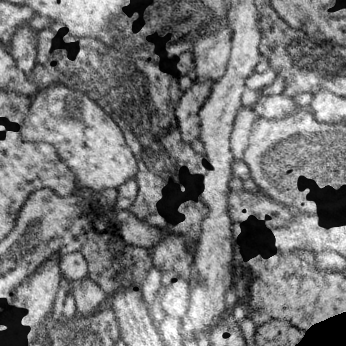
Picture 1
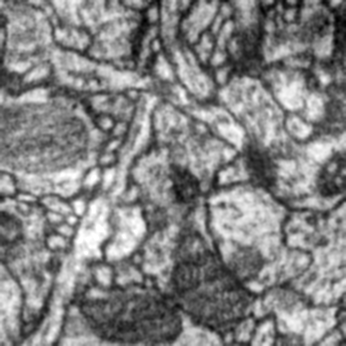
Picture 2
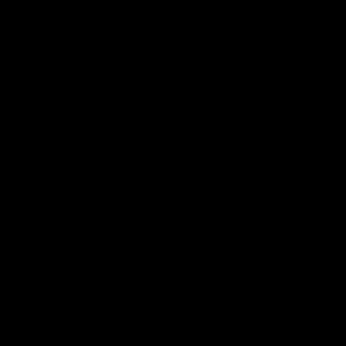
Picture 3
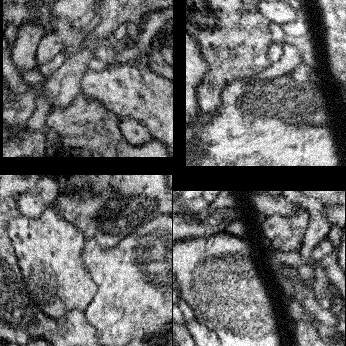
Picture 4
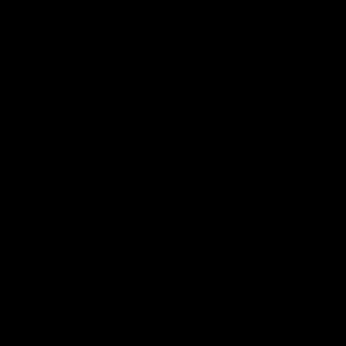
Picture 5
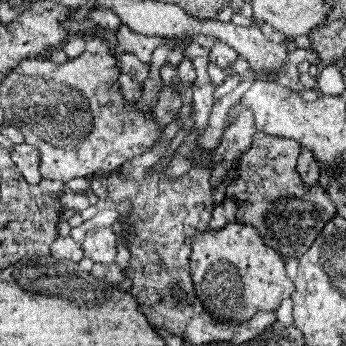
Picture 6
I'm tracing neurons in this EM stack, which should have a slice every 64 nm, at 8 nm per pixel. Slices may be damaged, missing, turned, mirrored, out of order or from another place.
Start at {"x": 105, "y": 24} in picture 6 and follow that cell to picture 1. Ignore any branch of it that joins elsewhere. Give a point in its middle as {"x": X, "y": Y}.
{"x": 333, "y": 262}

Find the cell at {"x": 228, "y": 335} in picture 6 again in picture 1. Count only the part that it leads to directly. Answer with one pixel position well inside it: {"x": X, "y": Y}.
{"x": 168, "y": 170}

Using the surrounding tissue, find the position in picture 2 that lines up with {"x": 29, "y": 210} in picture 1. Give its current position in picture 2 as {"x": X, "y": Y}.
{"x": 335, "y": 191}

